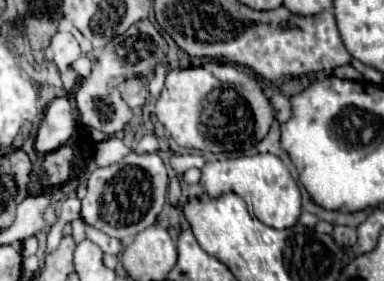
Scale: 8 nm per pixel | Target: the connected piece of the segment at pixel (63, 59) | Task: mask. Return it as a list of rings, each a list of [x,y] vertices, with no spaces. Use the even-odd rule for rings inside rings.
[[[57,32],[51,40],[51,54],[53,54],[53,62],[59,70],[67,70],[71,68],[71,64],[81,56],[79,44],[73,38],[73,34],[69,32]]]

